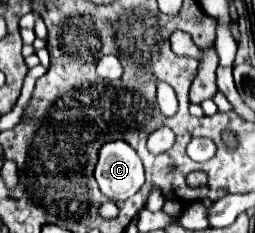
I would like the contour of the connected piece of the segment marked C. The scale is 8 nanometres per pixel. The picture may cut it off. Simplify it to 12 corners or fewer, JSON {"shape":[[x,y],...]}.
{"shape":[[123,140],[99,150],[95,180],[113,202],[145,182],[139,154]]}

